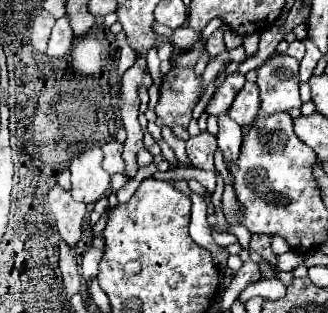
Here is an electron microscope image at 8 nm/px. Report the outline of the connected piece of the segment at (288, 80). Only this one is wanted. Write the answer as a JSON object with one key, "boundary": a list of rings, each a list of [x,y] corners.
{"boundary":[[[274,53],[258,69],[260,87],[260,109],[262,113],[288,111],[292,107],[302,107],[298,89],[298,61],[286,53]]]}

